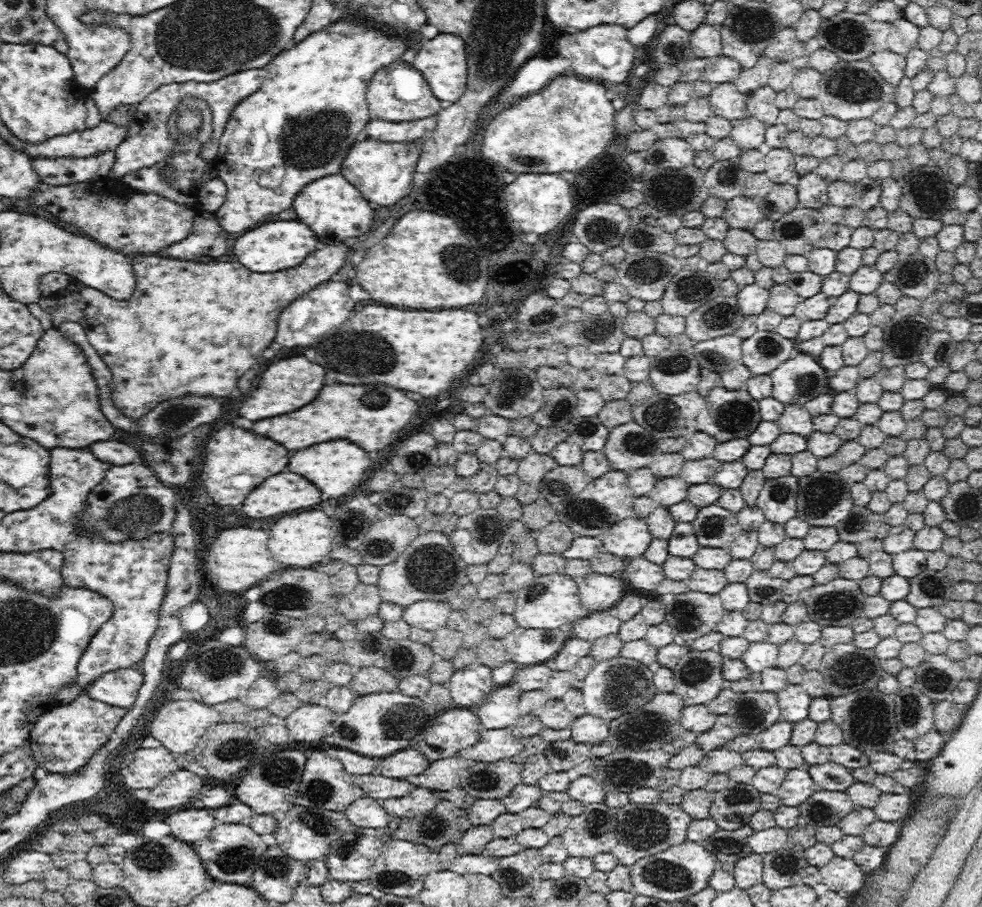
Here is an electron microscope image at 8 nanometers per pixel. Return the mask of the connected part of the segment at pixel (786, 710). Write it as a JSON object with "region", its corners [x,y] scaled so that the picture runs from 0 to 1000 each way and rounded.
{"region":[[[803,754],[791,763],[795,794],[810,797],[824,792],[824,776],[826,767],[815,754]]]}

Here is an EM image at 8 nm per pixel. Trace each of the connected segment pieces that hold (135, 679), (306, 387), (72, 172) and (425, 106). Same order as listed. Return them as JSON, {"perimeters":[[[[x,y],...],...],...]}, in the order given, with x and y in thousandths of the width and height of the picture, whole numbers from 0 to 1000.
{"perimeters":[[[[132,735],[100,744],[87,761],[96,772],[129,782],[136,776],[145,754],[146,743]]],[[[299,393],[291,397],[283,397],[271,406],[271,410],[265,417],[265,423],[255,437],[248,441],[244,450],[244,459],[255,463],[267,463],[283,456],[291,456],[297,452],[303,452],[305,448],[316,445],[330,426],[330,406],[322,399],[316,399],[312,393]]],[[[117,166],[91,173],[32,173],[32,182],[44,205],[67,205],[99,195],[110,196],[118,176]]],[[[403,67],[397,73],[385,77],[375,94],[377,131],[391,131],[399,135],[411,135],[434,129],[443,129],[449,122],[449,114],[440,98],[420,69]]]]}

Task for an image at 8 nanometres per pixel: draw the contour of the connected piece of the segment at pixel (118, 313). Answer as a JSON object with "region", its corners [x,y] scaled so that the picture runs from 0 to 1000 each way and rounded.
{"region":[[[332,271],[322,276],[301,295],[285,298],[281,302],[263,302],[251,298],[240,289],[191,289],[177,283],[162,283],[158,280],[133,282],[138,320],[134,329],[118,331],[103,320],[88,315],[73,307],[70,314],[53,324],[57,340],[51,352],[55,361],[67,355],[77,355],[87,364],[96,386],[103,393],[114,411],[111,428],[113,442],[124,456],[134,463],[149,459],[159,445],[177,437],[202,434],[202,437],[232,437],[242,417],[255,408],[267,388],[279,377],[283,348],[298,331],[316,322],[327,311],[338,307],[351,291],[354,273]]]}

